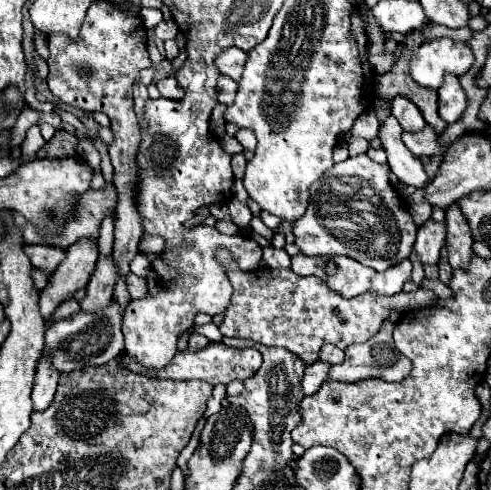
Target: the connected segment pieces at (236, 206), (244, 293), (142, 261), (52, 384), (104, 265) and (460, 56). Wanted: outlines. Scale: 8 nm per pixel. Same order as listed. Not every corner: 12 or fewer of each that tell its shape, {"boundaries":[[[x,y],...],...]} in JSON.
{"boundaries":[[[229,200],[229,212],[239,228],[247,228],[253,218],[247,204]],[[241,270],[223,336],[303,360],[379,332],[391,310],[431,306],[431,290],[343,298],[315,276]],[[143,254],[131,260],[131,272],[145,278],[149,260]],[[41,358],[33,386],[33,408],[53,402],[59,372]],[[99,256],[87,284],[85,312],[111,302],[119,270],[111,256]],[[427,40],[411,58],[411,78],[439,88],[443,74],[473,64],[467,42]]]}

